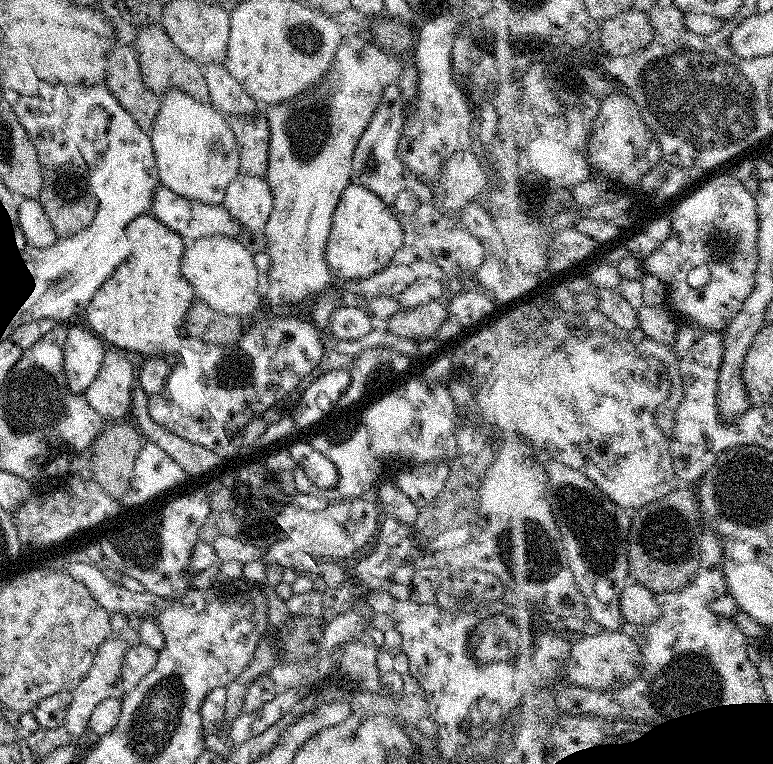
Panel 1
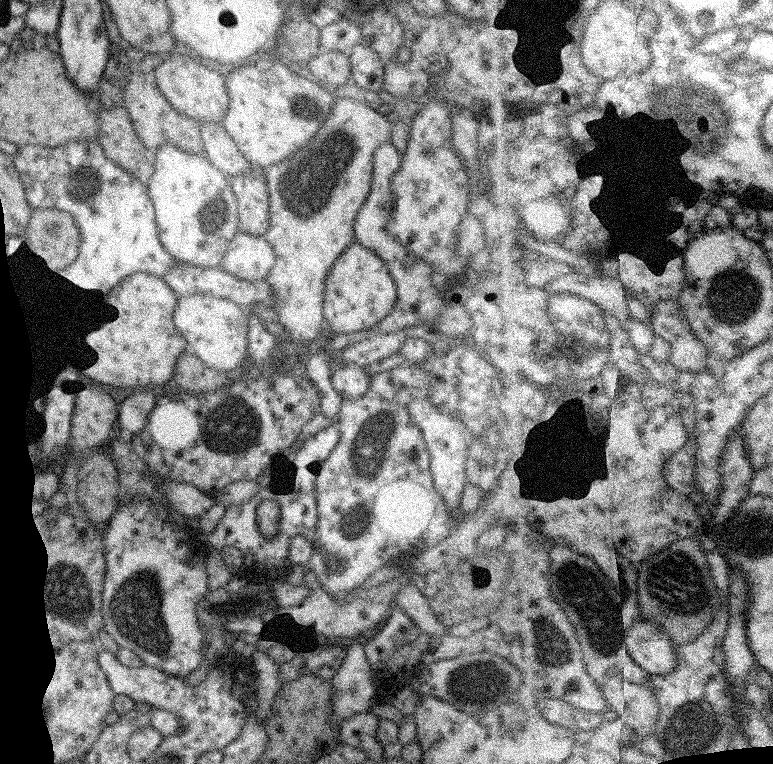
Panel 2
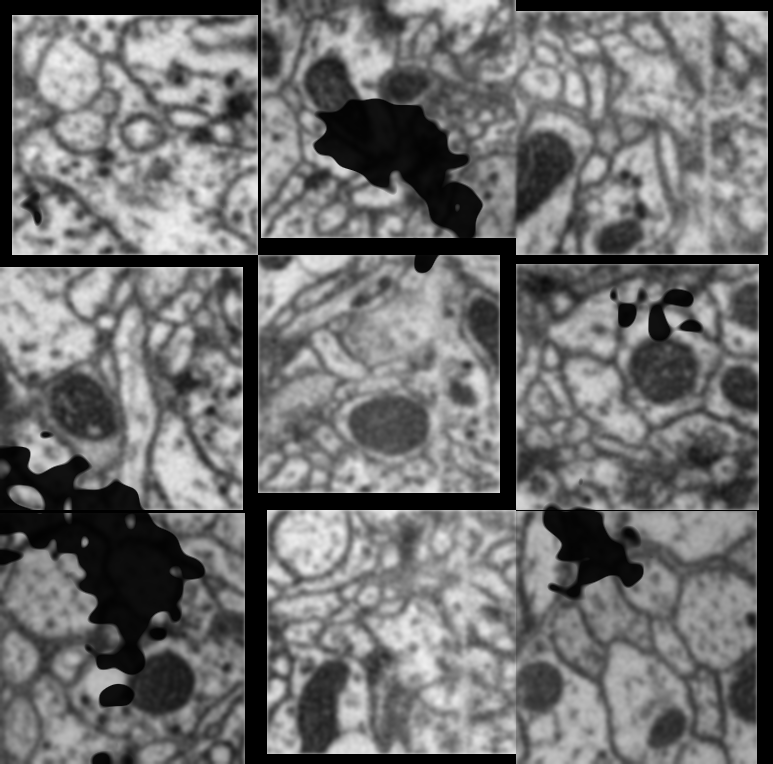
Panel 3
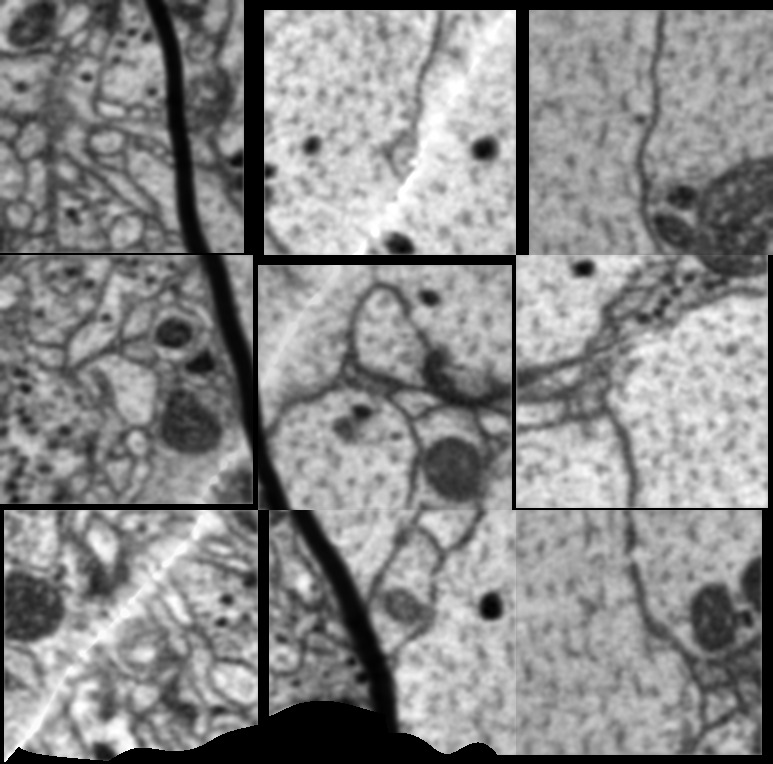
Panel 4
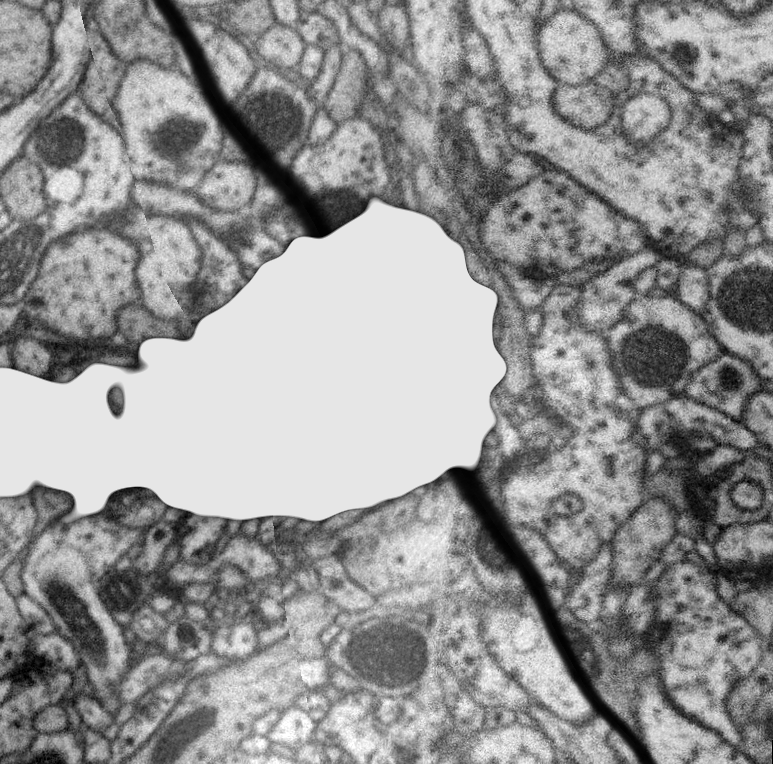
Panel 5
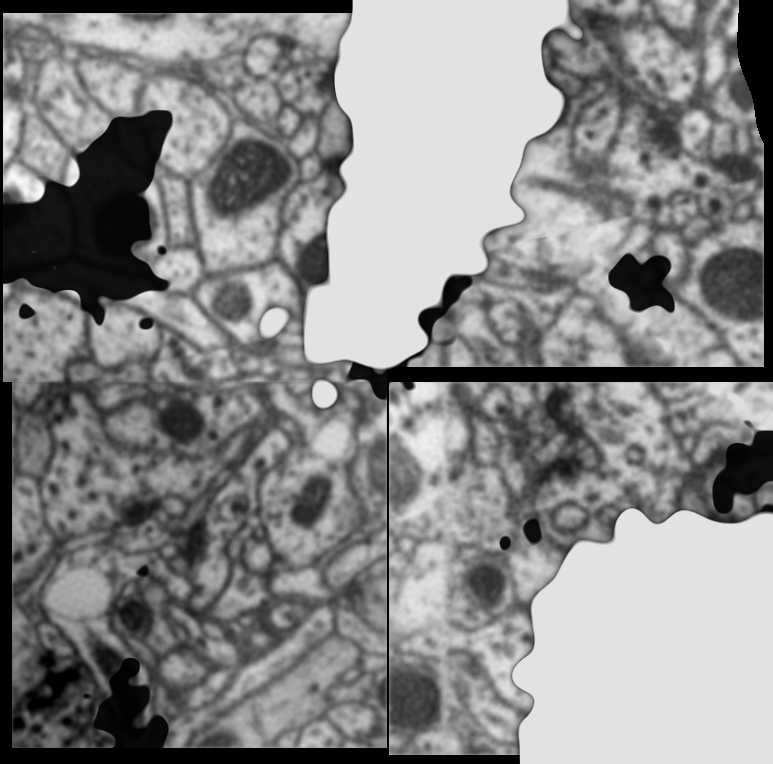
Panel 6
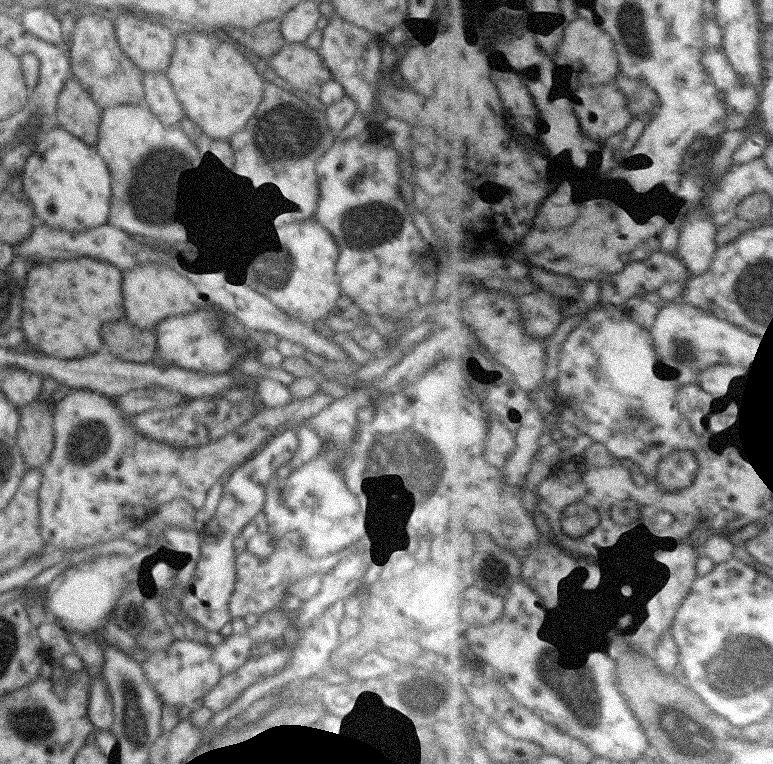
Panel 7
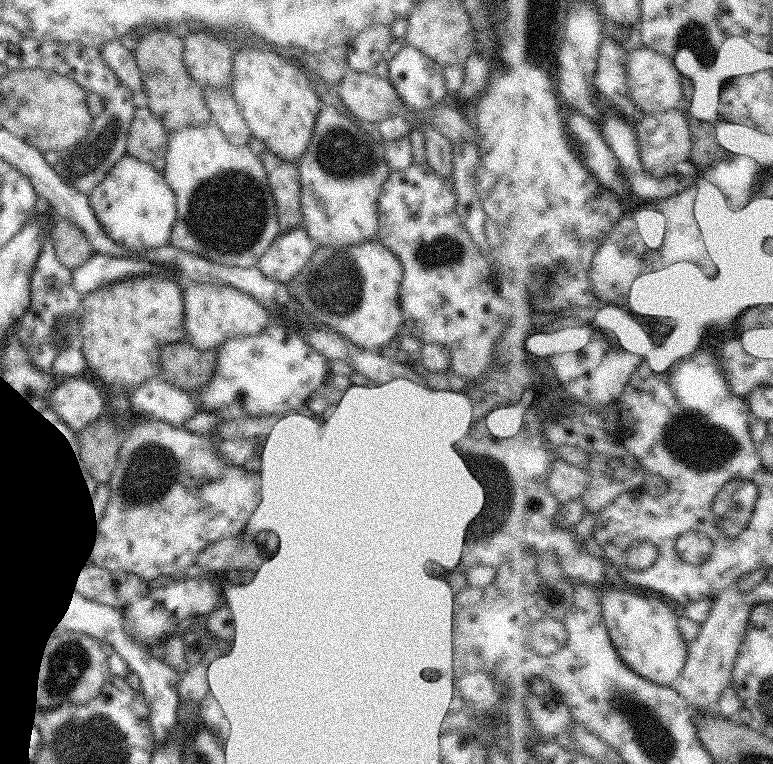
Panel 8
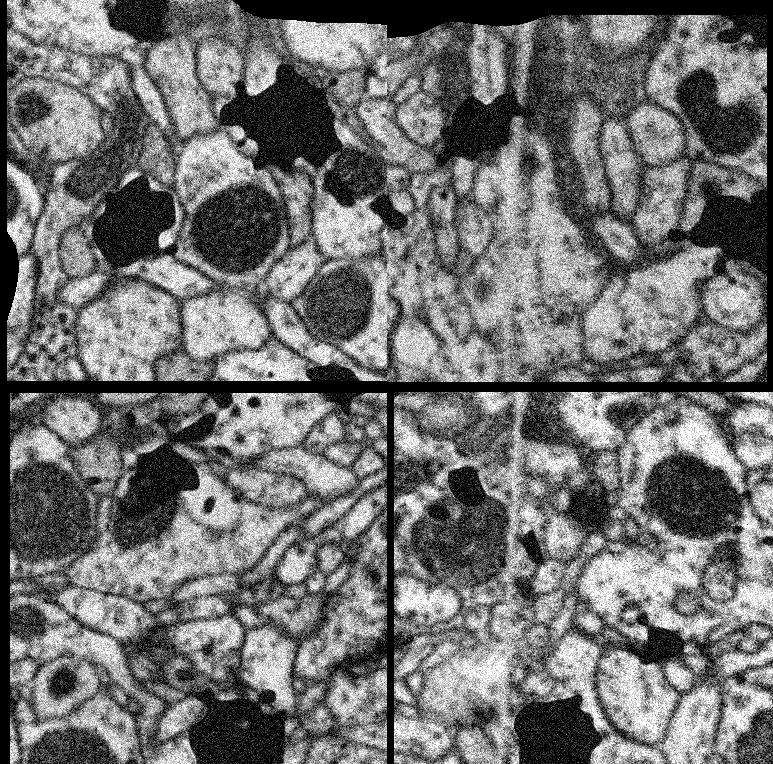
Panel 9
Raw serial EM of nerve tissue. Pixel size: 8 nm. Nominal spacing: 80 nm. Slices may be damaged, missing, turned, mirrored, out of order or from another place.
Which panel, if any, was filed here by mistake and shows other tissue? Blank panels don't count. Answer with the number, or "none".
4

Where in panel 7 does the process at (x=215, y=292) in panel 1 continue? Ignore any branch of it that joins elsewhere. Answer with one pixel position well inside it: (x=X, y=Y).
(x=151, y=293)

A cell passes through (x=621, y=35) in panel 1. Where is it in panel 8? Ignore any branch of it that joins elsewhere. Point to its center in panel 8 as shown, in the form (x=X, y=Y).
(x=666, y=140)

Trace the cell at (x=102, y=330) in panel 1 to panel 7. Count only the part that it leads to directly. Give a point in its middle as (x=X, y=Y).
(x=64, y=302)

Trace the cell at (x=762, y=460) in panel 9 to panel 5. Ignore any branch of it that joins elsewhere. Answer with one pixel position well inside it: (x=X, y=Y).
(x=729, y=384)

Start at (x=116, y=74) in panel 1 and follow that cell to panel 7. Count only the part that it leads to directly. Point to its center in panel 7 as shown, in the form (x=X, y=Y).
(x=77, y=114)

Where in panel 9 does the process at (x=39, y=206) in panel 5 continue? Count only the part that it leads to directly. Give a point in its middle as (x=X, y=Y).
(x=76, y=259)

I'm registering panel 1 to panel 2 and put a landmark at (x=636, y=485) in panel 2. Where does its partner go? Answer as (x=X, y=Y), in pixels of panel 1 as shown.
(x=626, y=436)

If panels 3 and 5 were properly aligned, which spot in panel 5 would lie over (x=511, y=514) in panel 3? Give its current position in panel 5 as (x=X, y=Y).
(x=473, y=261)

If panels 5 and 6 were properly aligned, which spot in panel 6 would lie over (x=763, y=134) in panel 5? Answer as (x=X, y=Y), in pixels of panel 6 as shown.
(x=707, y=128)

